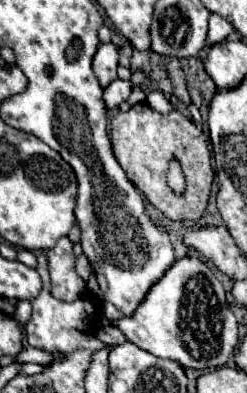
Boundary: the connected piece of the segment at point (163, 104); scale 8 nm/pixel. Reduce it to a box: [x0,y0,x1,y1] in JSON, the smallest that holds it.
[147,90,173,114]

